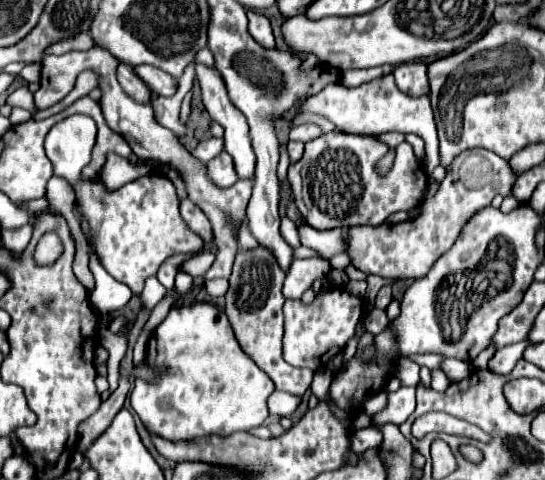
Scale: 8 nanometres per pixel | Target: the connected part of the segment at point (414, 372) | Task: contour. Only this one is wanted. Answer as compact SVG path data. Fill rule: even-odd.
M406 357L406 359L402 359L402 365L398 365L396 377L402 381L404 387L418 385L418 383L420 383L420 365Z

